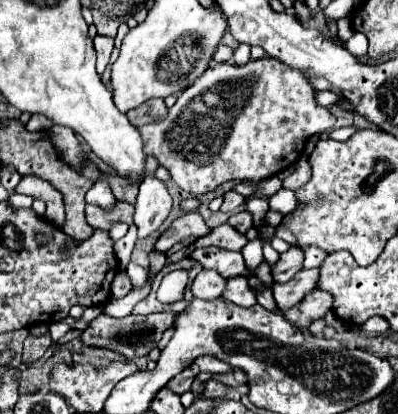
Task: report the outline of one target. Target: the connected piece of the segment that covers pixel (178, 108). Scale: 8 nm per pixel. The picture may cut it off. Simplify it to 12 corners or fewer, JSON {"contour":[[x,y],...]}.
{"contour":[[273,57],[209,67],[139,131],[181,189],[261,181],[333,129]]}

